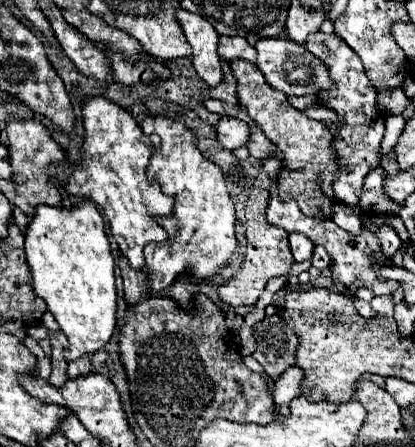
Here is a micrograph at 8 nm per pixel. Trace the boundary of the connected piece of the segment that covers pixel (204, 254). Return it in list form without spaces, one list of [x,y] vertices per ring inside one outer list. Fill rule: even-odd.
[[[156,116],[146,118],[140,128],[144,136],[160,136],[160,146],[152,150],[152,160],[146,170],[146,178],[150,182],[160,184],[162,192],[174,196],[176,202],[170,216],[154,217],[166,230],[168,240],[162,244],[144,246],[148,290],[156,294],[168,290],[182,274],[188,274],[190,282],[196,284],[208,276],[214,276],[216,268],[224,266],[236,252],[236,218],[222,170],[200,154],[200,150],[196,148],[194,134],[184,124],[164,116]]]

